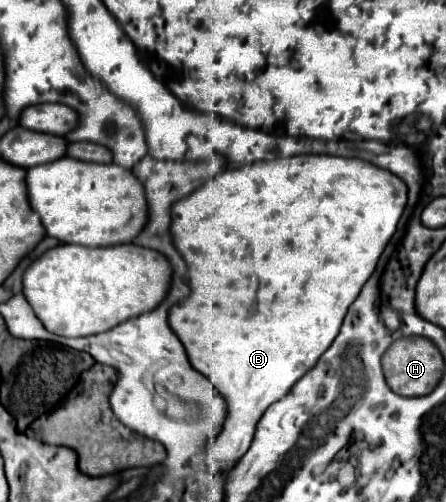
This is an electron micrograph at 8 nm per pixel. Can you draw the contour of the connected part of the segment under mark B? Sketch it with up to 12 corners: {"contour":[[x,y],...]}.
{"contour":[[364,160],[224,170],[170,208],[168,310],[228,474],[330,348],[406,188]]}

